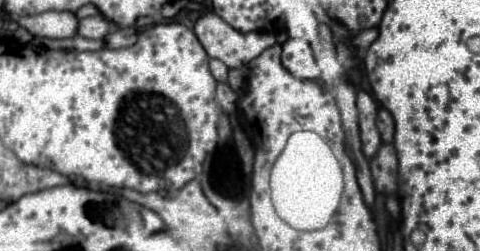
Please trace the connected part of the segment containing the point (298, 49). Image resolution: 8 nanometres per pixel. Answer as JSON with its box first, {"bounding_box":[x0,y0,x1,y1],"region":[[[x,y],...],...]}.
{"bounding_box":[282,39,320,79],"region":[[[288,39],[282,45],[282,65],[298,79],[320,79],[312,47],[304,39]]]}

